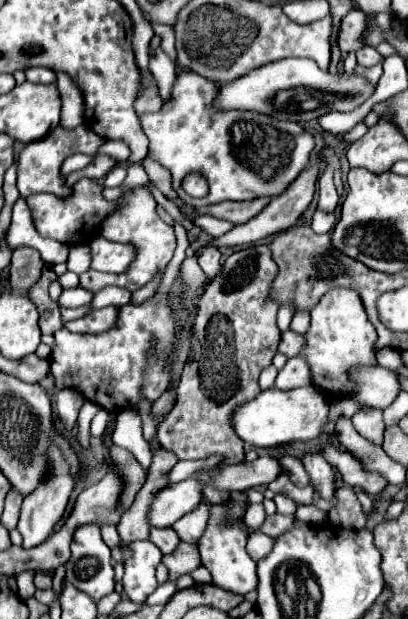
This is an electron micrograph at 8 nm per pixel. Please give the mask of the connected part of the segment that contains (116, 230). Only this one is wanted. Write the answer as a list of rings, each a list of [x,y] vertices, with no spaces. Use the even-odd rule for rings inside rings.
[[[135,188],[133,192],[127,192],[123,198],[119,198],[119,208],[115,210],[113,216],[109,216],[103,222],[101,236],[107,240],[119,240],[119,242],[129,242],[137,246],[137,260],[123,274],[105,274],[105,272],[87,270],[85,274],[81,274],[79,286],[91,290],[93,294],[103,290],[105,286],[119,286],[129,292],[135,292],[141,286],[145,286],[159,270],[167,266],[167,262],[173,258],[173,252],[175,252],[175,234],[173,234],[173,228],[159,218],[155,206],[157,202],[147,188]]]

